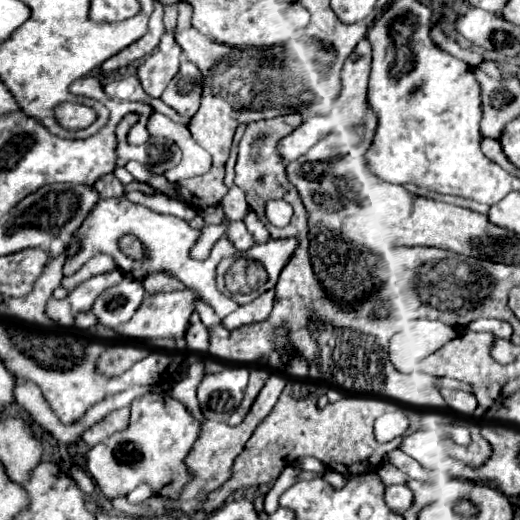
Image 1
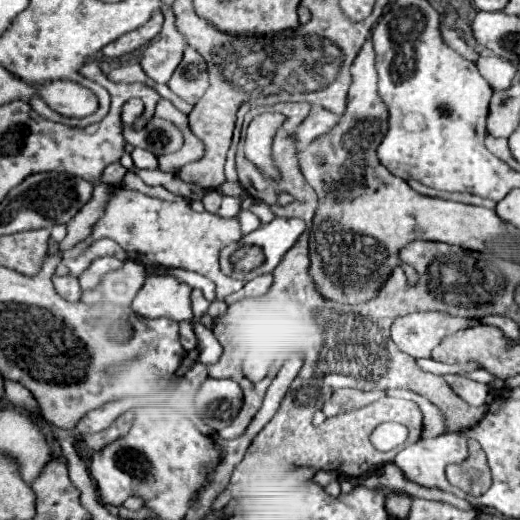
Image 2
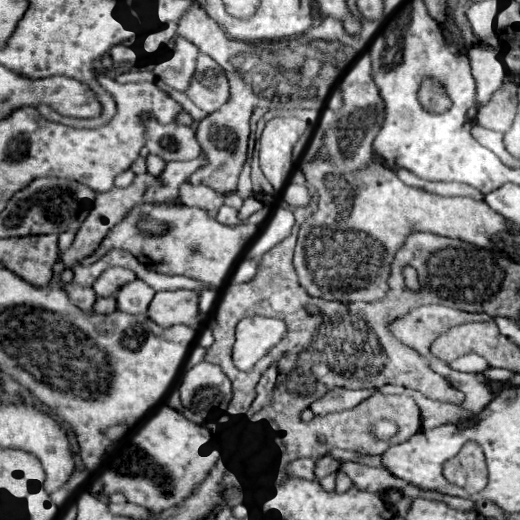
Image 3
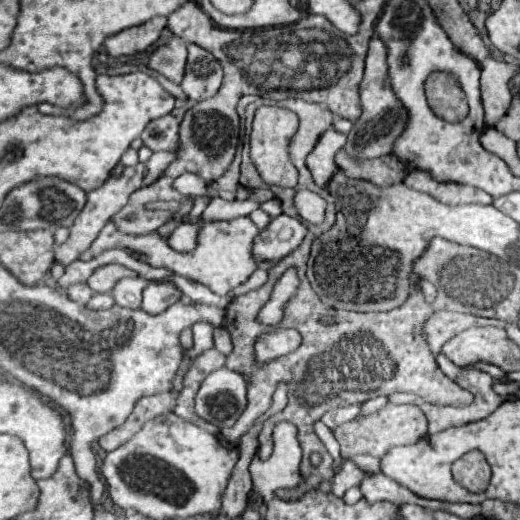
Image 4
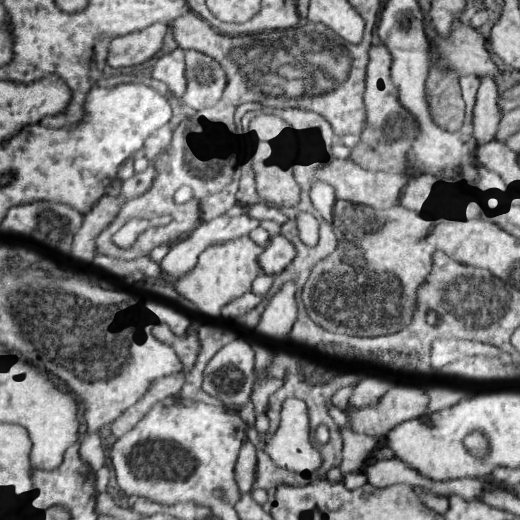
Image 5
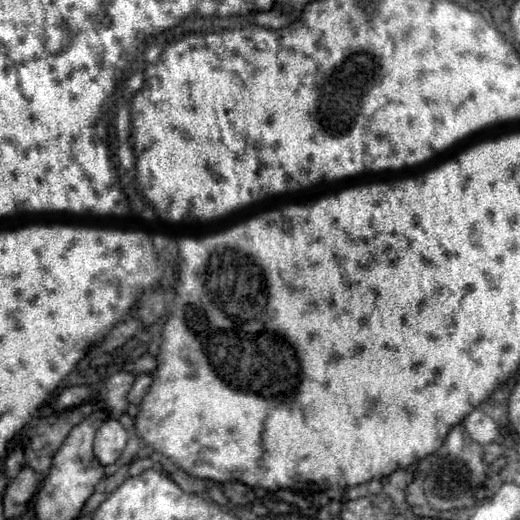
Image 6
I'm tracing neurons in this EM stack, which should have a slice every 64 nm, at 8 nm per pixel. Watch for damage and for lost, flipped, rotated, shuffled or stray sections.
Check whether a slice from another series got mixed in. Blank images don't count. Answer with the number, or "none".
6

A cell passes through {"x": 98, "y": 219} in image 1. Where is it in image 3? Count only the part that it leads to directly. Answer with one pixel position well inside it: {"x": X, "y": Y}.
{"x": 199, "y": 248}

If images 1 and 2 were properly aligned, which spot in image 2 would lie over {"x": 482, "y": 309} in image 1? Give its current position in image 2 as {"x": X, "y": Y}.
{"x": 485, "y": 304}

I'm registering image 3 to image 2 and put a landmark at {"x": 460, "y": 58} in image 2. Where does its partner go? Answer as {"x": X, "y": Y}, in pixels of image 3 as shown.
{"x": 449, "y": 50}

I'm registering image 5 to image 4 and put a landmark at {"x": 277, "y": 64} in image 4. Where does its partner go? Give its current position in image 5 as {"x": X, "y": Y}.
{"x": 275, "y": 72}

